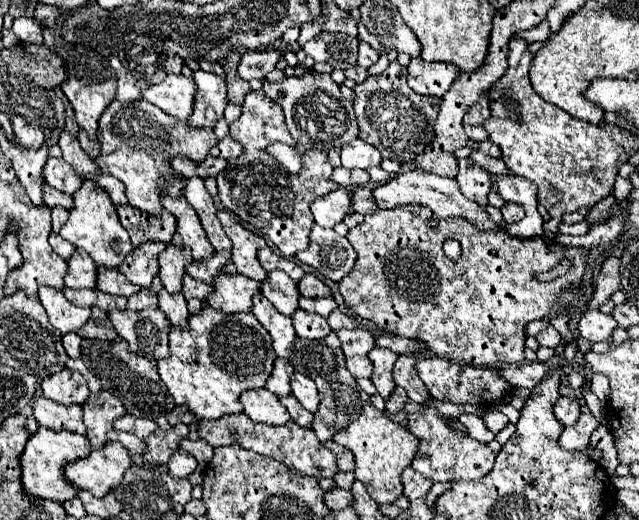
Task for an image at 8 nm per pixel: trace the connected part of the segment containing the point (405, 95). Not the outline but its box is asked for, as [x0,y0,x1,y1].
[354,61,440,163]

